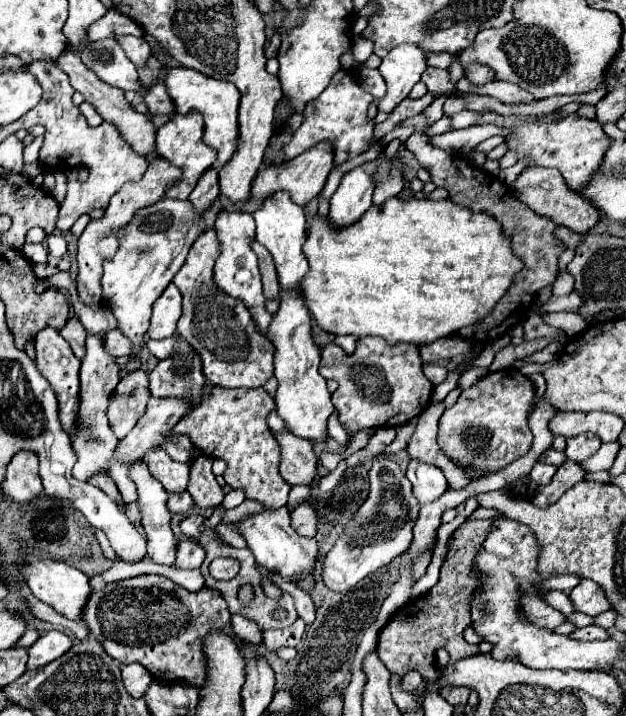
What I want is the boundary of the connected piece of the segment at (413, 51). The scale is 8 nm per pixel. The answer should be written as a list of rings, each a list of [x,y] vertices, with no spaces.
[[[401,44],[389,52],[379,70],[387,82],[387,94],[377,102],[377,110],[391,114],[391,110],[409,96],[411,88],[425,72],[425,52],[413,44]]]

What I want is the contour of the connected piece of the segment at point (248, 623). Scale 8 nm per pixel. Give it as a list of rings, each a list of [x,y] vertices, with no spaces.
[[[231,614],[231,624],[233,624],[233,634],[237,642],[247,640],[251,644],[263,644],[263,630],[257,626],[257,622],[241,614]]]

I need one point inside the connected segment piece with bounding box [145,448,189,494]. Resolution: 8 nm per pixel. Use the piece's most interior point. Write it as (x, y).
(173, 475)

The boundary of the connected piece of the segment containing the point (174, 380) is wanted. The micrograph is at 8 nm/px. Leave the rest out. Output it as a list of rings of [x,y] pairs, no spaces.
[[[177,336],[173,354],[159,360],[157,368],[149,374],[149,392],[157,398],[191,398],[193,408],[201,404],[201,386],[205,376],[201,374],[201,358],[197,352]]]

